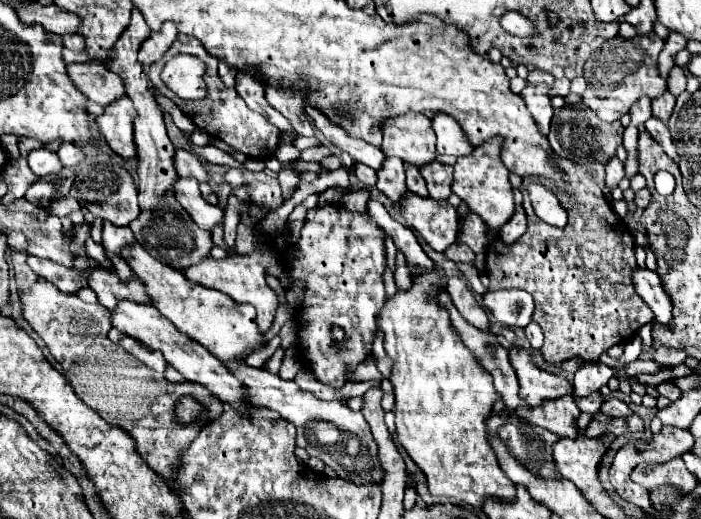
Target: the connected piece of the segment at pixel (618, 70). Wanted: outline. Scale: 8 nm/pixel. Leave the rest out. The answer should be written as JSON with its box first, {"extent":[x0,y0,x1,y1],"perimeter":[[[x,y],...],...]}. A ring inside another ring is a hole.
{"extent":[581,33,667,123],"perimeter":[[[655,33],[633,39],[615,37],[603,43],[601,49],[589,55],[583,69],[583,77],[587,81],[587,89],[581,93],[583,105],[591,107],[599,119],[613,123],[619,121],[639,97],[647,95],[649,99],[657,99],[663,95],[667,91],[667,79],[663,79],[657,69],[657,57],[661,49],[663,41]]]}

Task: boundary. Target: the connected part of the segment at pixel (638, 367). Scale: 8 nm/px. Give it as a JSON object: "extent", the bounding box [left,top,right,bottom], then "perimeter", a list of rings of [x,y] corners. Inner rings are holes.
{"extent":[625,359,661,375],"perimeter":[[[635,359],[635,361],[631,361],[629,365],[625,365],[625,371],[627,371],[627,375],[657,373],[657,371],[661,371],[661,367],[659,367],[655,361],[641,361],[641,359]]]}

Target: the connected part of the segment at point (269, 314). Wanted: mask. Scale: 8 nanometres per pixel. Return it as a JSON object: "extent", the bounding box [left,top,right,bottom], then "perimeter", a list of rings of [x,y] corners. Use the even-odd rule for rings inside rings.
{"extent":[183,251,279,333],"perimeter":[[[253,251],[251,255],[231,255],[225,257],[221,261],[207,257],[203,259],[199,265],[191,265],[187,271],[183,271],[187,275],[187,279],[203,285],[203,287],[211,287],[215,291],[223,291],[225,295],[231,295],[231,299],[235,299],[235,303],[249,303],[257,309],[257,321],[259,321],[259,331],[267,333],[273,325],[273,317],[279,305],[277,293],[265,283],[265,267],[263,267],[263,257],[271,257],[267,251]]]}

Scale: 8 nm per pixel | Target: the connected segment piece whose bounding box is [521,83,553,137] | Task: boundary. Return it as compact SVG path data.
M539 83L539 85L527 85L523 91L521 91L521 99L525 101L531 117L535 119L537 127L539 127L539 133L543 133L547 137L547 131L549 131L549 123L551 123L551 117L553 117L553 107L551 107L551 99L547 95L549 87Z

